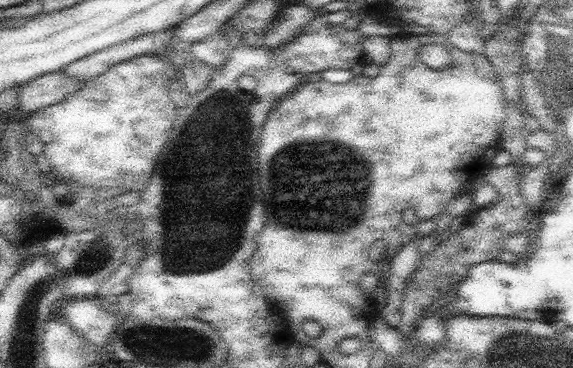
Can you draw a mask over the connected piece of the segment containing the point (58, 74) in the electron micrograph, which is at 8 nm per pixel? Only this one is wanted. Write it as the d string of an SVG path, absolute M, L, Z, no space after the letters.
M63 69L47 73L19 87L17 106L24 113L37 112L82 89L85 83L81 79L68 77Z

